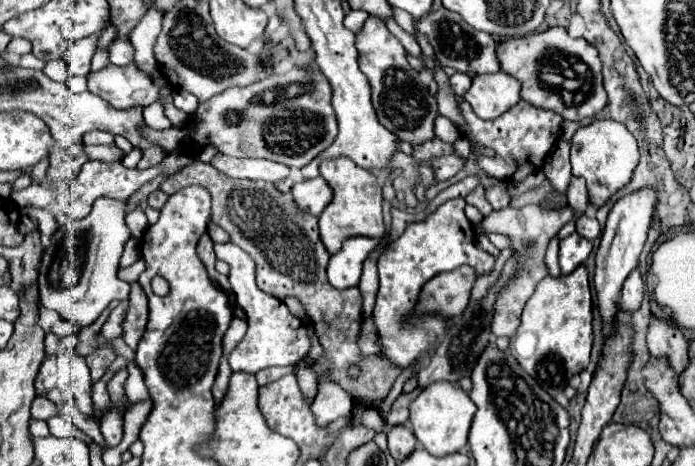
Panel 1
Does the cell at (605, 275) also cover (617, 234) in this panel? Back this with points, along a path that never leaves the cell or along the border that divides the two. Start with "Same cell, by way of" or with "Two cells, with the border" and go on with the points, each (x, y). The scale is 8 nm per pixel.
Same cell, by way of (611, 273)

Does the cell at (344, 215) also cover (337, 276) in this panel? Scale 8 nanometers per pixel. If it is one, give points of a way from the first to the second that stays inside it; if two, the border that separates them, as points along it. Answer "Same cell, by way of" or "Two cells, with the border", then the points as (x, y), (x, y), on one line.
Two cells, with the border (331, 255), (339, 252), (342, 244), (352, 236), (369, 236), (379, 239)

